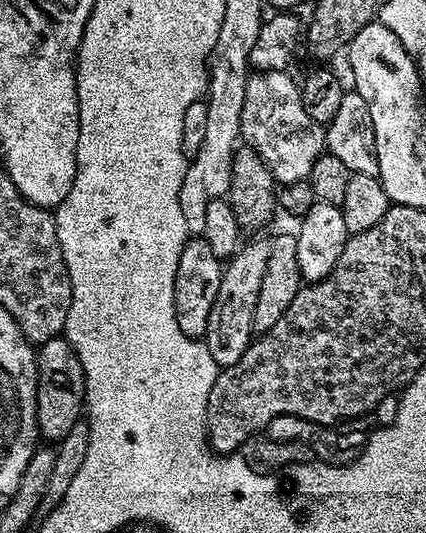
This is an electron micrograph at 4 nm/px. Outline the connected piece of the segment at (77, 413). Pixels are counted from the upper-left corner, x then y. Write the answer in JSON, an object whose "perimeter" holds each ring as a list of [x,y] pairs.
{"perimeter":[[[65,337],[50,339],[37,347],[37,425],[39,438],[48,444],[57,445],[69,433],[69,429],[85,415],[83,394],[85,373],[73,345]]]}

